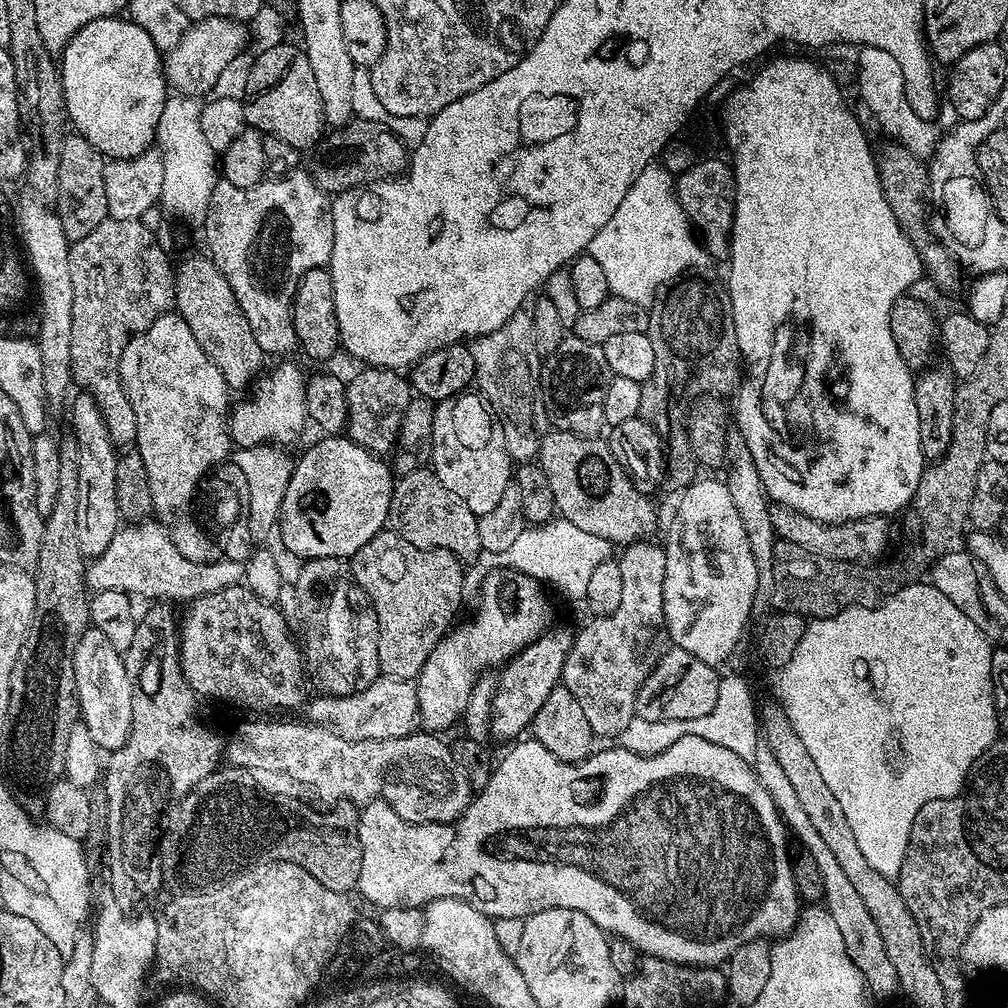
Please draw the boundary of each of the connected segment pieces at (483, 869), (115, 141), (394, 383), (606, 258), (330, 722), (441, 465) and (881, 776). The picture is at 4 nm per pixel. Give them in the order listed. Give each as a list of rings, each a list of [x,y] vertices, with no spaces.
[[[687,736],[678,738],[678,742],[662,750],[662,754],[639,756],[636,752],[613,746],[605,752],[597,751],[579,764],[568,764],[531,738],[521,739],[509,748],[512,749],[501,760],[499,757],[493,767],[490,782],[479,789],[468,809],[453,823],[408,824],[382,800],[371,800],[363,805],[359,809],[358,822],[362,850],[358,892],[370,903],[377,904],[380,910],[424,906],[429,900],[438,900],[441,896],[455,896],[457,900],[466,901],[496,920],[527,918],[542,910],[569,908],[586,914],[586,918],[590,918],[590,922],[598,925],[604,933],[630,942],[644,956],[657,956],[675,964],[693,966],[723,965],[732,957],[734,950],[738,950],[738,946],[744,946],[751,940],[783,938],[801,919],[800,892],[796,889],[796,876],[792,873],[792,860],[788,857],[788,832],[780,821],[780,812],[771,794],[764,789],[763,782],[751,768],[753,765],[734,754],[734,750],[706,742],[706,738]]]
[[[119,15],[98,18],[78,30],[75,38],[68,41],[58,67],[71,127],[79,135],[85,136],[101,156],[129,160],[153,147],[158,118],[162,118],[164,103],[170,95],[170,85],[164,79],[162,52],[142,26]]]
[[[375,366],[361,367],[361,372],[353,380],[347,381],[348,386],[348,427],[346,435],[349,440],[360,444],[368,451],[377,454],[391,453],[396,448],[396,439],[402,426],[402,414],[406,414],[406,406],[414,395],[412,385],[407,379],[404,380],[395,368],[378,368]]]
[[[656,162],[649,164],[646,170],[642,170],[642,174],[638,174],[638,178],[618,205],[618,210],[614,210],[614,218],[610,218],[610,222],[606,222],[606,226],[602,226],[598,234],[594,234],[586,252],[596,258],[602,266],[611,295],[630,298],[630,302],[638,302],[645,306],[651,305],[658,288],[675,281],[683,273],[680,272],[683,268],[694,267],[706,256],[705,249],[692,227],[692,221],[682,210],[680,199],[676,196],[673,173]]]
[[[381,675],[379,679],[346,696],[320,694],[317,700],[309,699],[307,719],[335,728],[347,740],[393,740],[412,735],[420,715],[415,687],[409,681],[393,676]]]
[[[465,390],[451,396],[445,400],[439,401],[435,405],[434,414],[434,442],[430,453],[430,467],[436,473],[438,482],[450,490],[450,494],[458,494],[466,506],[478,518],[482,514],[490,514],[494,506],[502,498],[502,493],[506,491],[506,486],[513,483],[514,480],[514,461],[512,456],[506,450],[506,440],[504,434],[496,434],[490,438],[488,446],[484,450],[466,450],[460,446],[460,442],[454,438],[454,426],[486,426],[486,417],[490,415],[490,405],[479,391]]]
[[[931,582],[914,583],[918,584],[912,584],[909,588],[897,587],[882,604],[843,608],[837,616],[813,619],[807,625],[805,636],[798,643],[793,657],[779,673],[779,703],[783,704],[794,730],[798,730],[798,738],[806,742],[806,750],[810,750],[810,758],[814,758],[822,778],[826,778],[826,786],[830,786],[830,790],[834,790],[834,798],[842,802],[842,810],[846,810],[850,830],[854,830],[854,838],[860,840],[862,854],[866,854],[866,862],[870,862],[880,874],[889,878],[899,877],[902,870],[916,811],[931,800],[959,796],[980,755],[998,739],[996,698],[992,686],[993,645],[982,630],[974,626],[962,614],[962,610],[958,610],[958,606],[950,602],[946,594],[940,593]]]

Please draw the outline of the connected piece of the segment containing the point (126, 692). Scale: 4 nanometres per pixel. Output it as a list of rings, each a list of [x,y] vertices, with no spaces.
[[[91,626],[80,636],[72,655],[81,719],[97,747],[106,752],[121,751],[131,736],[134,680],[123,660],[123,653],[114,649],[110,638],[102,630]]]

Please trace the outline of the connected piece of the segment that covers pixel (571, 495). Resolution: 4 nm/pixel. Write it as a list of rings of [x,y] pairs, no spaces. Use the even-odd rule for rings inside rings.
[[[560,429],[549,431],[540,444],[538,463],[540,469],[546,474],[546,478],[550,478],[550,486],[554,489],[559,515],[565,520],[572,521],[578,529],[586,533],[598,534],[599,537],[606,538],[612,544],[622,542],[621,545],[624,546],[653,535],[658,516],[651,501],[652,498],[647,493],[637,490],[628,472],[614,458],[613,450],[605,439],[598,436],[578,436]]]

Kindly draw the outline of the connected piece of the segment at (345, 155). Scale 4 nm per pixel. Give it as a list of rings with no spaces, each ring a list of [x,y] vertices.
[[[353,118],[333,132],[336,133],[323,141],[324,153],[320,161],[310,168],[312,179],[329,194],[339,194],[369,182],[399,177],[409,167],[409,149],[387,123]]]

